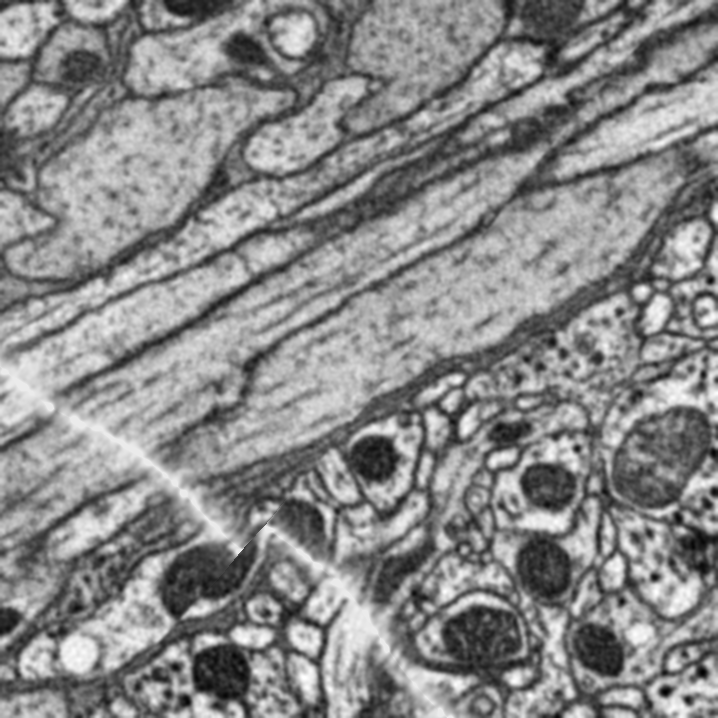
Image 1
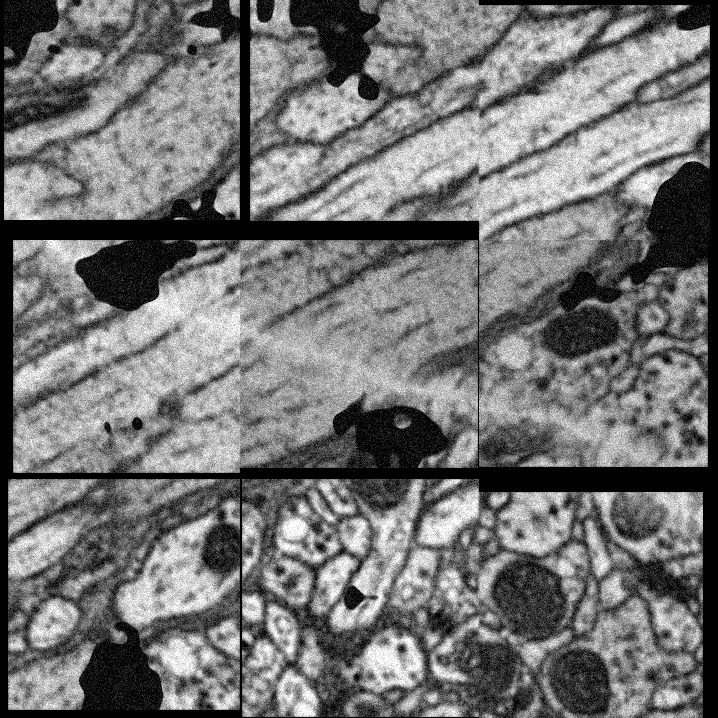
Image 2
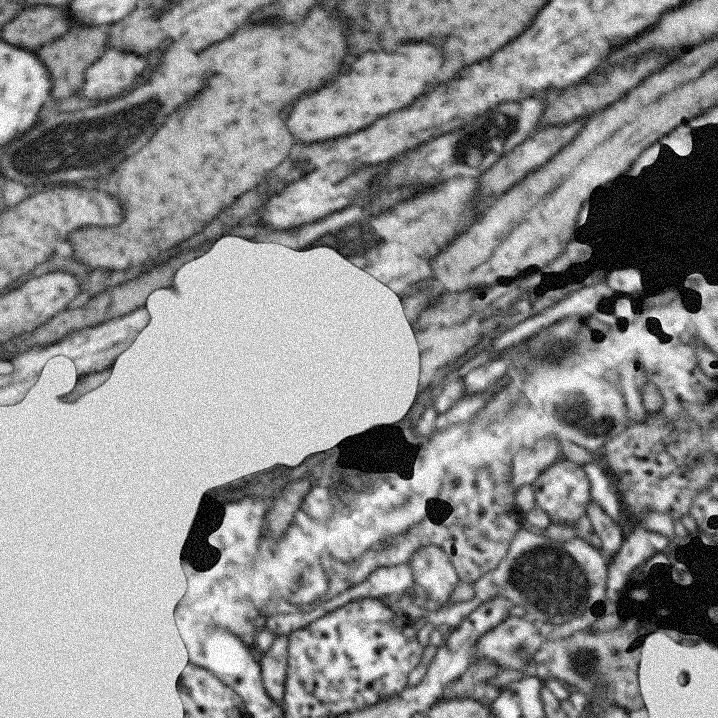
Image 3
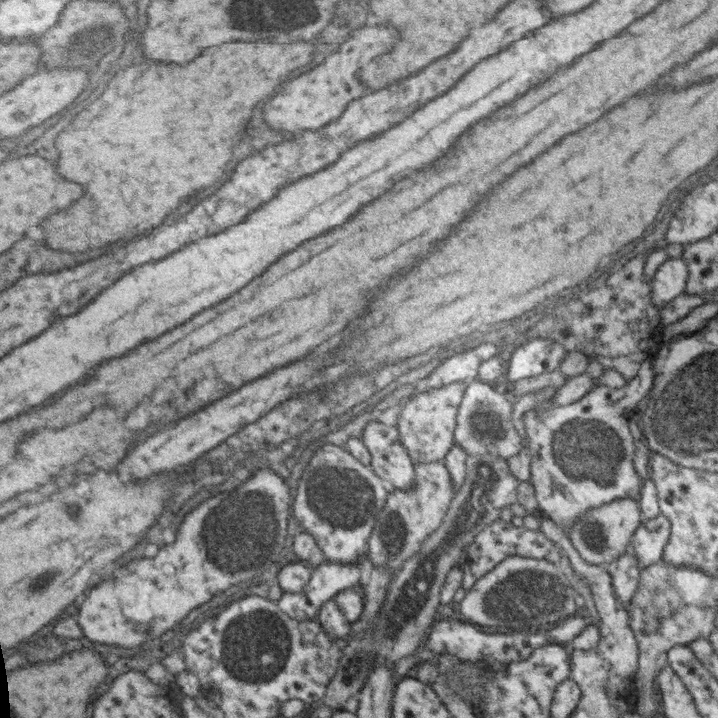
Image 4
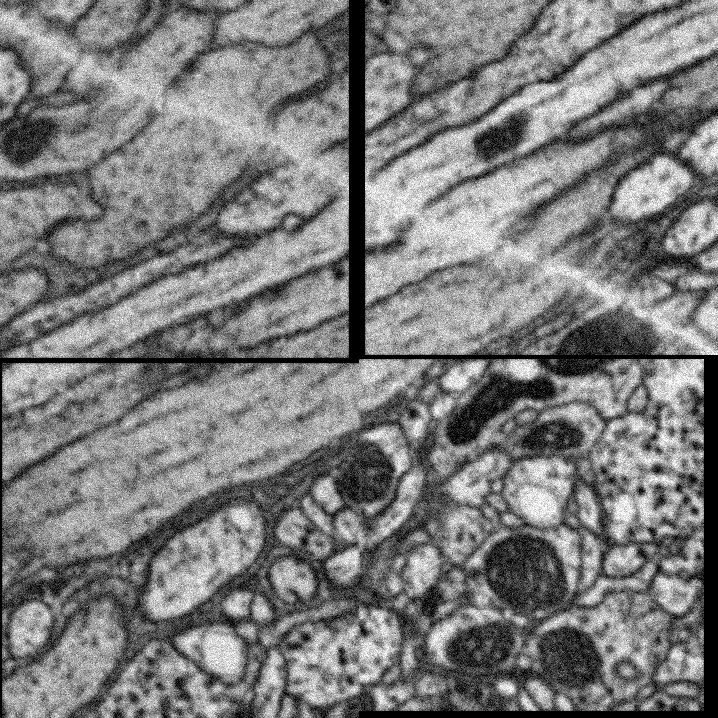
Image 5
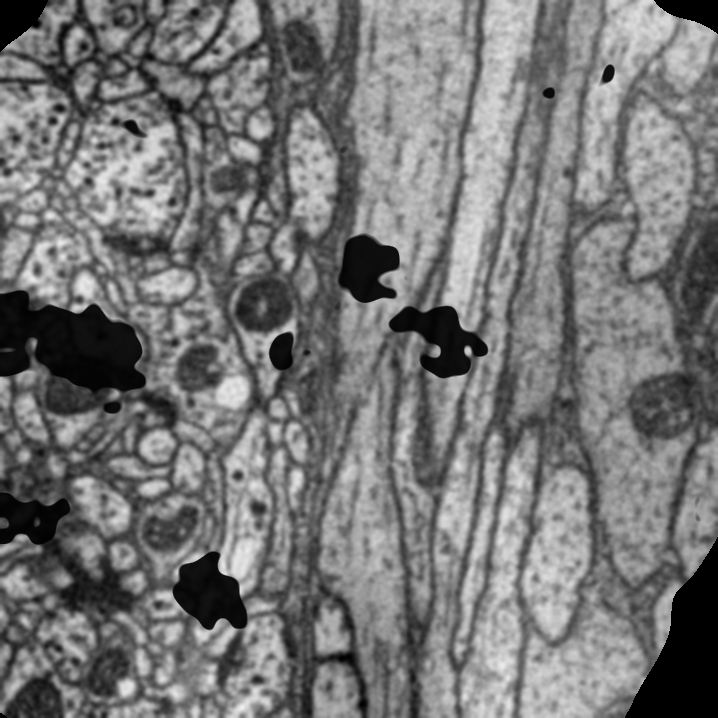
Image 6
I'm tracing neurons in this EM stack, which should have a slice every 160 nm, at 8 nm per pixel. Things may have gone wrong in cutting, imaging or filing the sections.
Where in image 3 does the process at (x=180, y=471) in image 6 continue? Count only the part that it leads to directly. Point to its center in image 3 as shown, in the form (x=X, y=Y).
(x=526, y=467)

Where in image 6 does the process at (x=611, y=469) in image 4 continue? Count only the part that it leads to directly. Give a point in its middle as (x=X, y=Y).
(x=158, y=445)

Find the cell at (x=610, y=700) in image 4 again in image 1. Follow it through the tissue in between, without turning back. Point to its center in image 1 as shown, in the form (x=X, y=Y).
(x=524, y=710)

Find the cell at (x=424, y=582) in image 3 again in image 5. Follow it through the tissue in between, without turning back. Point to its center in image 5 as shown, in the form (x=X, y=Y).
(x=419, y=576)

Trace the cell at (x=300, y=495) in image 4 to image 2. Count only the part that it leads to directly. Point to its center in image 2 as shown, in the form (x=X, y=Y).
(x=298, y=532)

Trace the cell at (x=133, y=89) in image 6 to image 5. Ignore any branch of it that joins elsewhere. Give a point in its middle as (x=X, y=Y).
(x=216, y=649)

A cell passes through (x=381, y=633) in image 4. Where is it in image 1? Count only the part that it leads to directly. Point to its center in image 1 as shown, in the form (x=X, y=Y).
(x=397, y=571)

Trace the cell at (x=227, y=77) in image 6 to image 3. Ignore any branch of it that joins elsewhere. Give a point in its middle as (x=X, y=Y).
(x=237, y=618)

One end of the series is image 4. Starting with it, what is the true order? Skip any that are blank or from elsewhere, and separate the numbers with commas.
4, 1, 2, 5, 3, 6

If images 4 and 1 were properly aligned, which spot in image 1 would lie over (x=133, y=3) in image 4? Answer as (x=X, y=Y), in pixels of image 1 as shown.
(x=100, y=44)

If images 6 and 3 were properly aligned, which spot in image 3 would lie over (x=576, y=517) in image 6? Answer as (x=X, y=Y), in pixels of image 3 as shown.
(x=344, y=87)

